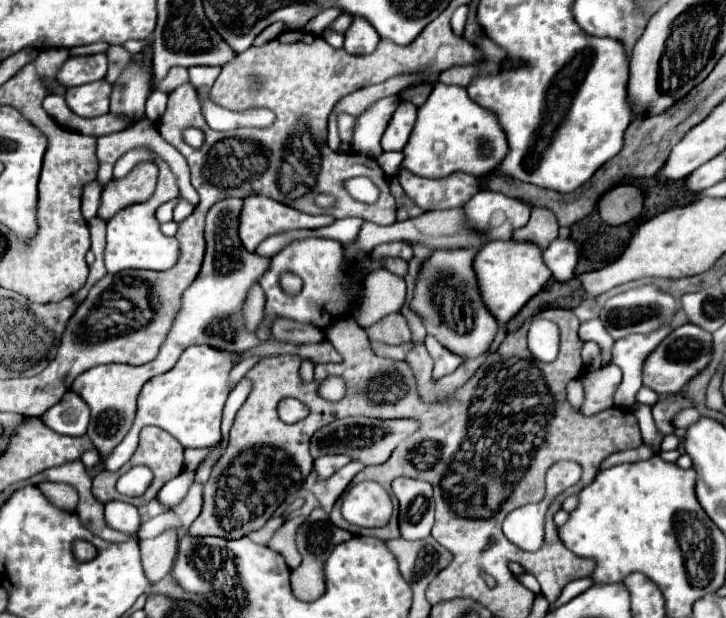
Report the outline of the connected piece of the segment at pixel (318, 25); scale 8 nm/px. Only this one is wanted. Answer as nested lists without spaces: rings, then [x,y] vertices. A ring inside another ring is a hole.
[[[337,8],[323,10],[323,12],[317,14],[315,18],[311,18],[311,20],[303,26],[303,30],[305,30],[305,32],[313,32],[313,34],[321,34],[323,28],[325,28],[333,18],[337,18],[339,14],[341,14],[341,10],[337,10]]]

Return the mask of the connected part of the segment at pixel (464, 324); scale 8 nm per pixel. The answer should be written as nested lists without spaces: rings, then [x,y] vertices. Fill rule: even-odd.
[[[437,250],[423,264],[419,280],[417,280],[417,288],[415,288],[415,298],[411,302],[411,308],[423,318],[427,334],[435,336],[447,350],[463,356],[465,360],[485,354],[489,350],[495,334],[497,334],[497,328],[499,328],[495,318],[487,312],[487,308],[481,302],[477,282],[475,282],[475,274],[473,274],[473,268],[471,268],[473,256],[475,256],[475,250]]]

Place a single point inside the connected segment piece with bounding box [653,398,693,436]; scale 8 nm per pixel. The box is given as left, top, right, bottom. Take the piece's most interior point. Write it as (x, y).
(663, 412)

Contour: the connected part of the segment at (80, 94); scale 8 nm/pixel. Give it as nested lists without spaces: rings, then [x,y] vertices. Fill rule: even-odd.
[[[97,80],[91,84],[67,88],[63,98],[77,116],[95,118],[109,112],[109,94],[111,94],[111,84],[105,80]]]

